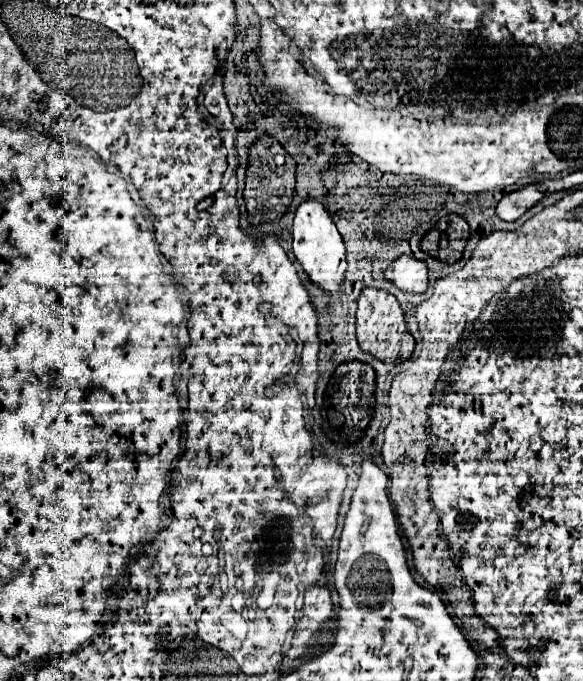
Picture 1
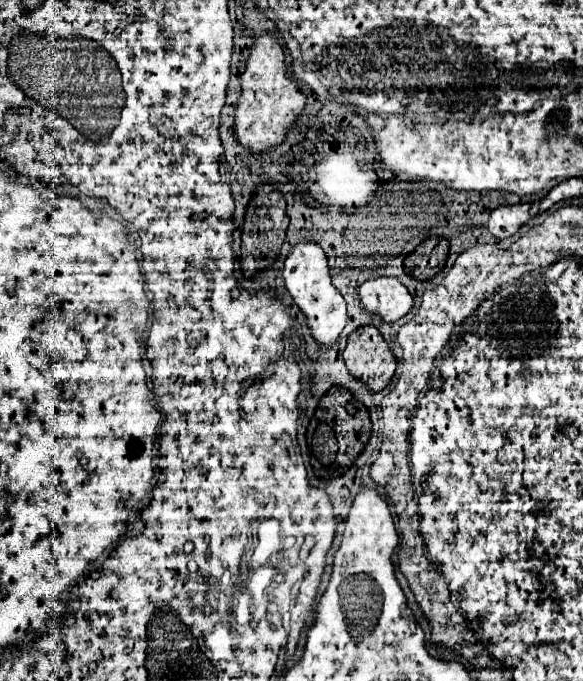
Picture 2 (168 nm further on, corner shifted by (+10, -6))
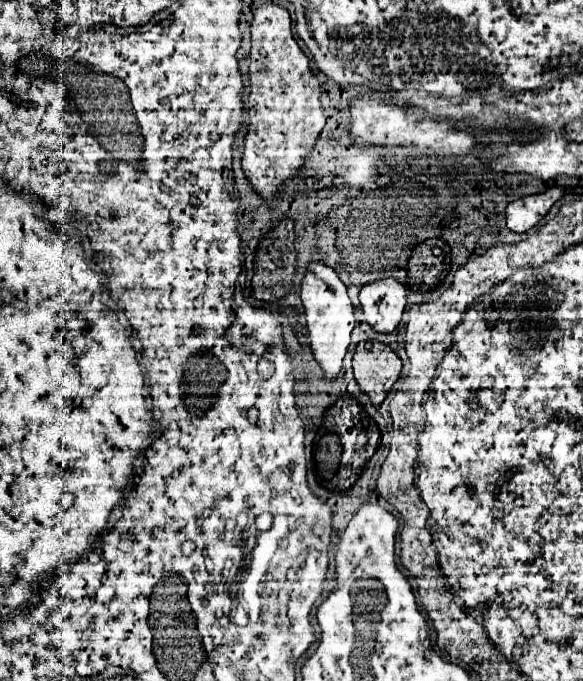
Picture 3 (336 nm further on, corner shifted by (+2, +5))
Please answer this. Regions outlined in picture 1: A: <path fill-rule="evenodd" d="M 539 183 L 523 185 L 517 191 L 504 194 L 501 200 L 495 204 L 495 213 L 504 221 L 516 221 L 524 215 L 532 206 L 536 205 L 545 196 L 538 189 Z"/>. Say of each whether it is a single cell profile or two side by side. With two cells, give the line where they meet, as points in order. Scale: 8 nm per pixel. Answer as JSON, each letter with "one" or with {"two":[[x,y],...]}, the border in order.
{"A":"one"}

